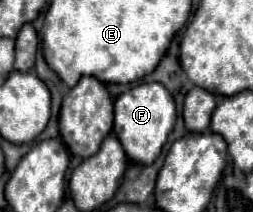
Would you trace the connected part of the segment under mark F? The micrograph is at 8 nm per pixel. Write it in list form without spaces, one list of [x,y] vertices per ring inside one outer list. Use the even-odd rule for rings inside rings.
[[[145,83],[117,97],[113,131],[121,141],[129,159],[133,159],[135,163],[151,165],[161,153],[163,145],[167,143],[167,137],[173,131],[175,119],[177,119],[177,109],[171,93],[161,83]]]

